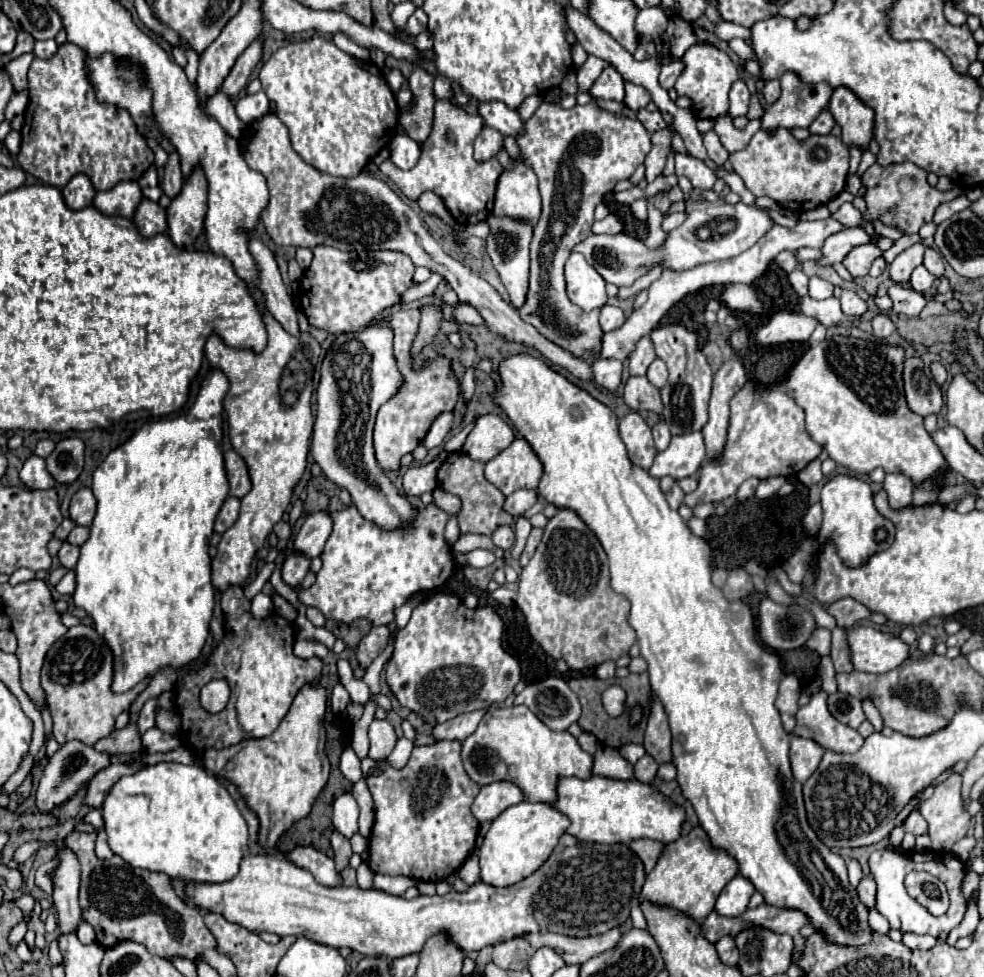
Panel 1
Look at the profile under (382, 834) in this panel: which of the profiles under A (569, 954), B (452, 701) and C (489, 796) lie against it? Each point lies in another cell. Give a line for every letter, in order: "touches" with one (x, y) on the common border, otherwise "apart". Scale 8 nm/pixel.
A: apart
B: apart
C: touches (471, 806)

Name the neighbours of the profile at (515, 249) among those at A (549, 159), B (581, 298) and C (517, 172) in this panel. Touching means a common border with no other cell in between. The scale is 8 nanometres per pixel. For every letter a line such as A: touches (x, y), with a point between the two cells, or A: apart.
A: touches (528, 268)
B: apart
C: touches (513, 217)

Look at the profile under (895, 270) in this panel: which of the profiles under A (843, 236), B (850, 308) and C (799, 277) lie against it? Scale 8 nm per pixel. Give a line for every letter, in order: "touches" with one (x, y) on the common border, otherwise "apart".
A: apart
B: apart
C: apart

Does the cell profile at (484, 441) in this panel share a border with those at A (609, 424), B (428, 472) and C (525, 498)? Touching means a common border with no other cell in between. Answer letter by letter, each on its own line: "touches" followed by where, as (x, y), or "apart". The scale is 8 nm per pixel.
A: touches (510, 424)
B: apart
C: apart

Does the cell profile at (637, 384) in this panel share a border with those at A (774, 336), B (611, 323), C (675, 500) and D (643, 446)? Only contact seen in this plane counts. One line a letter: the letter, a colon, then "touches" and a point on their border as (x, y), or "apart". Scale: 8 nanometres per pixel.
A: apart
B: apart
C: apart
D: touches (635, 411)

